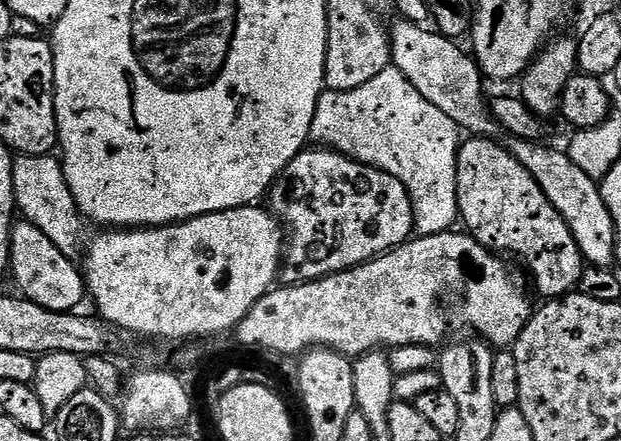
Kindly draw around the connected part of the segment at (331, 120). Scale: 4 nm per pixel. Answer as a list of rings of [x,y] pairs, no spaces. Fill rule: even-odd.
[[[395,68],[384,70],[375,76],[375,80],[367,80],[363,88],[351,88],[351,92],[325,90],[317,101],[309,136],[318,147],[338,150],[340,154],[346,154],[364,166],[374,166],[377,170],[395,176],[413,202],[413,224],[418,235],[448,234],[456,227],[453,225],[458,225],[457,152],[461,149],[462,135],[451,116],[439,112],[431,100],[423,100],[415,84],[411,84],[403,72]]]

